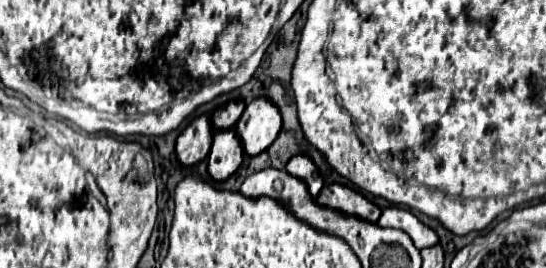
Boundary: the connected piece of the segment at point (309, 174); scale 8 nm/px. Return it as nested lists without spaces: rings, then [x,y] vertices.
[[[295,155],[295,157],[287,163],[285,171],[287,171],[289,175],[295,175],[297,179],[303,179],[303,181],[307,183],[307,189],[311,191],[311,197],[317,197],[317,195],[319,195],[319,191],[321,191],[321,187],[323,187],[323,179],[321,179],[317,167],[313,165],[313,161],[311,161],[307,155]]]

